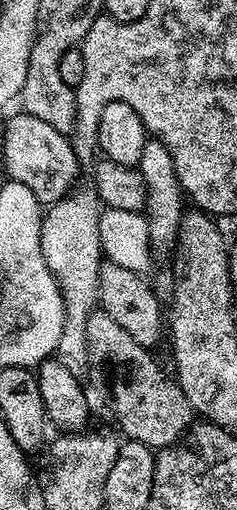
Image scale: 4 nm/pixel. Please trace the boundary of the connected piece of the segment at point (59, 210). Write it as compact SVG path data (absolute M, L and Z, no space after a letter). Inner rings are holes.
M76 187L68 196L47 206L40 218L40 242L42 243L42 259L46 259L46 267L60 284L60 293L64 300L64 326L60 340L59 356L65 362L84 361L86 347L86 319L97 312L100 292L98 279L102 264L102 252L99 239L99 219L102 212L100 197L95 188L80 189Z

